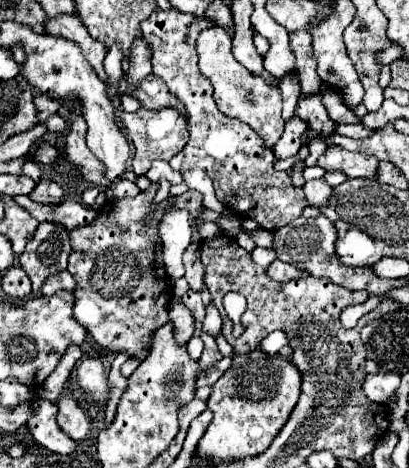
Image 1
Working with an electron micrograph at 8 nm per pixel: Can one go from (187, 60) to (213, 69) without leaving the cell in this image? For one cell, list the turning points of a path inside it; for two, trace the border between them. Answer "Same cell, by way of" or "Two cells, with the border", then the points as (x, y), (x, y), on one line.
Two cells, with the border (200, 36), (196, 45), (199, 55), (198, 65), (202, 75), (205, 75), (210, 80), (214, 88), (214, 97)

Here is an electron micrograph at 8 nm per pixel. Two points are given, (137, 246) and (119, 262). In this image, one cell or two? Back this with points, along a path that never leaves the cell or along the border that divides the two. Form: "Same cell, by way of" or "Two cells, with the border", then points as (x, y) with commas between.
Same cell, by way of (124, 249)

